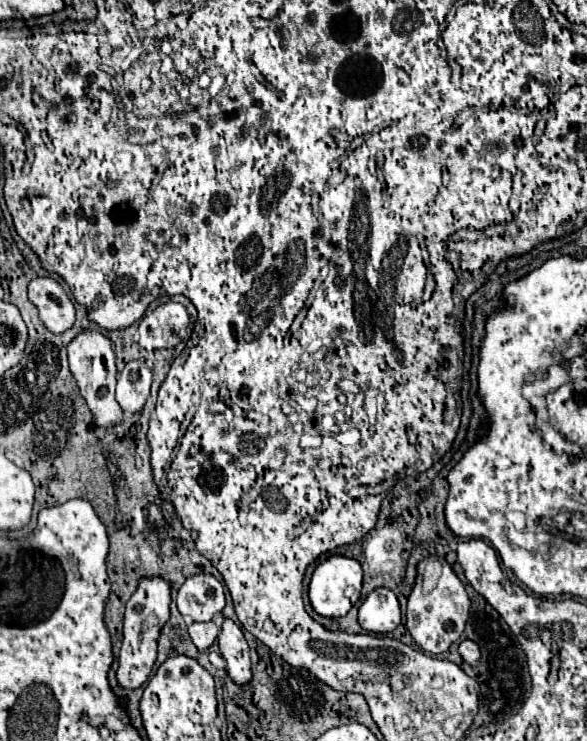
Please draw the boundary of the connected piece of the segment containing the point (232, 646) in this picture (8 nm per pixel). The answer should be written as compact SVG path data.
M229 618L223 620L221 634L217 638L219 652L227 662L227 678L231 678L237 686L247 686L251 682L251 662L249 662L249 646L245 642L243 630Z

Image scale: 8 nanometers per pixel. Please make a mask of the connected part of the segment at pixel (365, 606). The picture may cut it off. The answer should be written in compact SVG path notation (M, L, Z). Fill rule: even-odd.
M373 590L359 608L359 624L363 630L375 634L393 632L401 624L401 610L393 590Z

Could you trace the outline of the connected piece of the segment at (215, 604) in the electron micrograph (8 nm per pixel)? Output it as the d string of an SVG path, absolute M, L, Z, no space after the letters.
M213 574L189 576L177 592L177 608L195 622L209 622L225 608L225 592Z

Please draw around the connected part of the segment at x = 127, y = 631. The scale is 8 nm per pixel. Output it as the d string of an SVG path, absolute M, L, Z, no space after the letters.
M163 578L141 580L137 592L127 602L123 623L123 646L121 646L119 664L117 664L117 684L121 688L135 690L149 678L157 658L159 630L169 620L169 604L171 604L169 584Z

